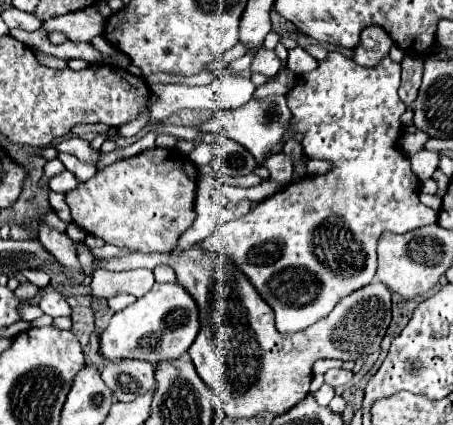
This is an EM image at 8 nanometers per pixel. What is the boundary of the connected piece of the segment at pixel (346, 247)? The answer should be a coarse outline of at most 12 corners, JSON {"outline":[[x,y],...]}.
{"outline":[[329,53],[286,96],[305,177],[221,225],[309,327],[375,277],[383,231],[437,223],[397,147],[401,65]]}

